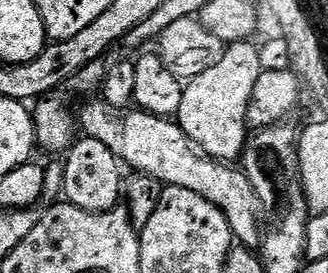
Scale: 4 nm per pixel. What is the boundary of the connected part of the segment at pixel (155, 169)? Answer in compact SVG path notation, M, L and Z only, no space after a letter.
M98 100L98 102L87 103L82 108L81 114L79 110L79 130L86 138L103 140L103 144L107 144L107 148L111 148L111 152L117 155L130 171L151 176L155 180L159 180L162 187L188 188L198 196L203 196L203 200L211 200L211 204L218 206L223 212L223 216L227 216L227 224L231 224L231 232L240 245L250 248L262 245L263 222L259 217L255 188L251 188L251 180L247 180L244 170L234 168L228 162L219 162L215 158L210 158L193 143L191 136L187 136L187 132L183 132L181 125L172 117L161 118L157 114L147 114L140 108L133 108L120 114L114 112L108 102Z

